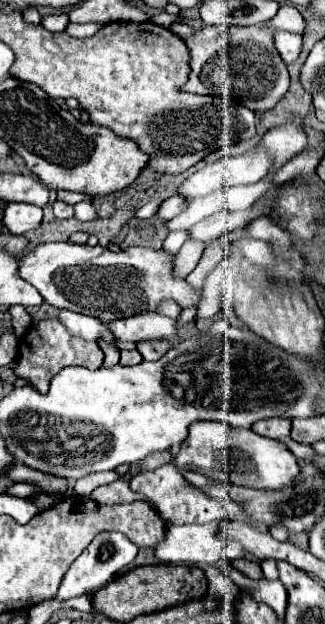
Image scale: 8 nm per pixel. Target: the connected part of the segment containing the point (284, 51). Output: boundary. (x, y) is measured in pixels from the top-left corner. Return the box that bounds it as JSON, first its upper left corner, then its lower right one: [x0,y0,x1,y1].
[273,29,301,63]

